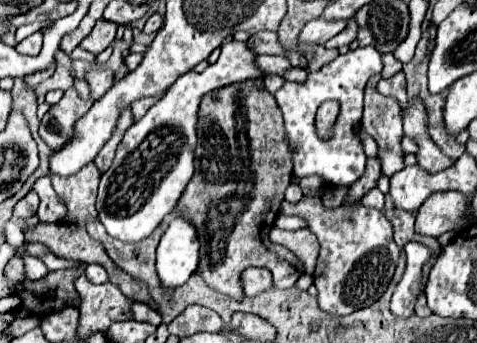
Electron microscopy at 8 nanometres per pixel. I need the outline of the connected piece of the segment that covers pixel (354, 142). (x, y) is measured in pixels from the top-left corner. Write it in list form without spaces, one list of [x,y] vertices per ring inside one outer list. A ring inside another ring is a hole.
[[[359,47],[355,51],[347,51],[345,55],[339,55],[335,61],[325,65],[321,71],[311,71],[305,83],[289,83],[273,95],[277,99],[279,109],[283,111],[285,129],[289,133],[289,143],[295,149],[293,153],[293,175],[305,177],[305,175],[321,175],[327,187],[337,185],[353,185],[365,169],[365,153],[363,145],[357,139],[355,131],[361,123],[361,111],[363,111],[363,89],[371,75],[381,73],[381,53],[371,47]],[[335,99],[341,103],[341,113],[337,117],[337,123],[333,127],[333,137],[329,141],[323,141],[315,135],[315,111],[317,107],[327,101]]]

